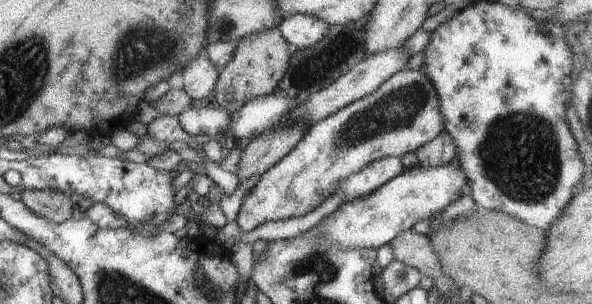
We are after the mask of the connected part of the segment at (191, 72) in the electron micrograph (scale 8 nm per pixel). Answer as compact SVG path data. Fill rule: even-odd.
M203 51L180 71L184 79L183 91L193 100L203 99L214 91L220 69L207 61L207 54Z

